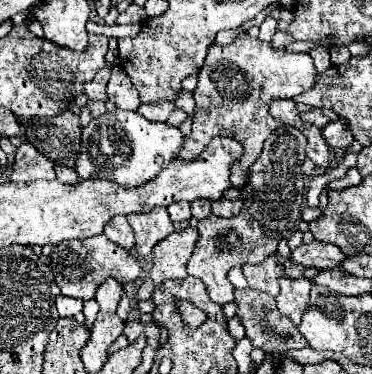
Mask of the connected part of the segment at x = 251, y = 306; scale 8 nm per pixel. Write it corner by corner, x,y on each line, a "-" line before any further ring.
235,289
235,303
239,305
237,315
241,317
247,337
253,341
255,347
261,347
265,353
285,353
291,349
303,349
307,345
305,337
299,333
299,329
283,315
279,315
275,307
275,299
269,297
263,291
257,289

